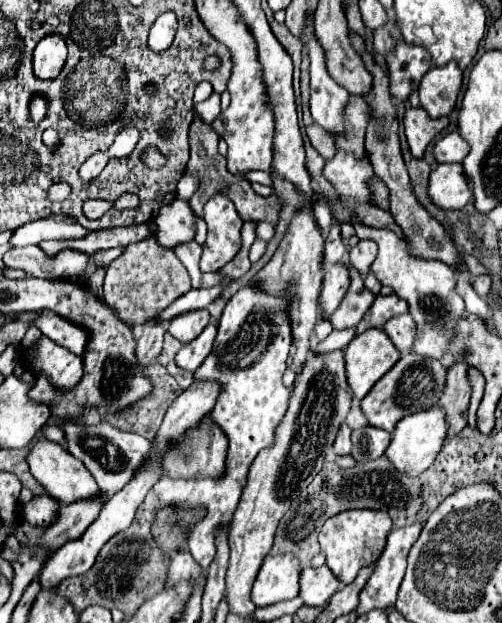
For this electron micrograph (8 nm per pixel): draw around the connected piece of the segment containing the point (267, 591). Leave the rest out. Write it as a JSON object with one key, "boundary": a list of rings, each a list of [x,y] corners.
{"boundary":[[[290,554],[266,556],[252,586],[252,602],[256,606],[270,606],[298,596],[300,564]]]}

